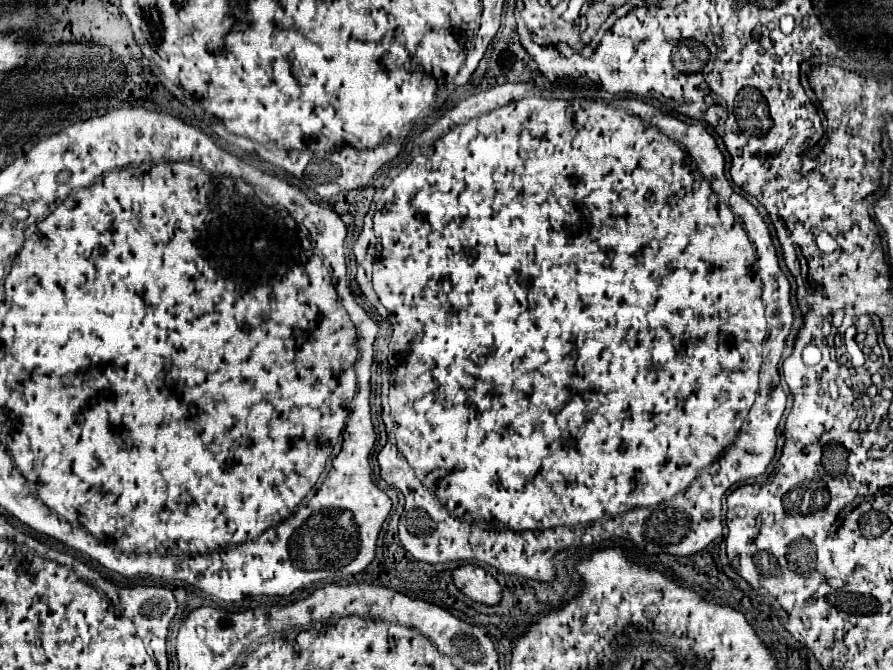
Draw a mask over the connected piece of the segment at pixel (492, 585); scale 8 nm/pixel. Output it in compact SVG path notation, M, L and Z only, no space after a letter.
M462 564L452 572L452 580L456 588L472 598L474 602L482 604L498 604L502 588L500 584L480 566L476 564Z

